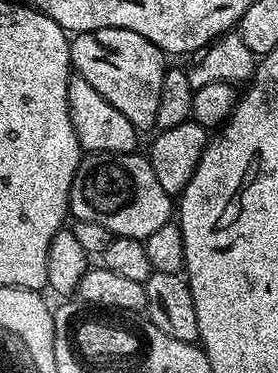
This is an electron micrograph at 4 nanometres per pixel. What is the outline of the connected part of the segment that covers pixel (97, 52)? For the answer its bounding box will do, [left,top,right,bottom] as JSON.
[69,28,166,130]

